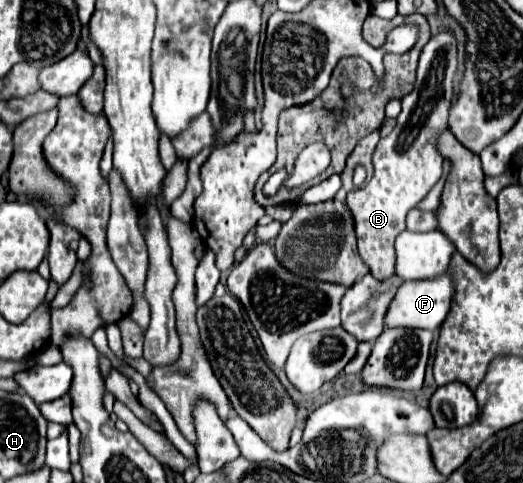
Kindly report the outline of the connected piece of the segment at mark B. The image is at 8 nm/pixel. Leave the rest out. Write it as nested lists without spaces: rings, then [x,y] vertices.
[[[438,34],[428,40],[428,44],[420,52],[418,70],[416,70],[416,84],[410,94],[402,98],[402,112],[398,114],[398,122],[394,130],[382,138],[374,152],[374,176],[372,180],[354,192],[348,192],[346,206],[354,216],[354,230],[358,238],[358,254],[364,264],[370,268],[370,274],[376,280],[386,280],[394,276],[394,240],[396,236],[406,230],[406,214],[432,190],[432,186],[442,176],[442,156],[436,152],[436,140],[440,130],[448,126],[448,110],[452,104],[452,80],[456,76],[456,40],[450,34]]]

